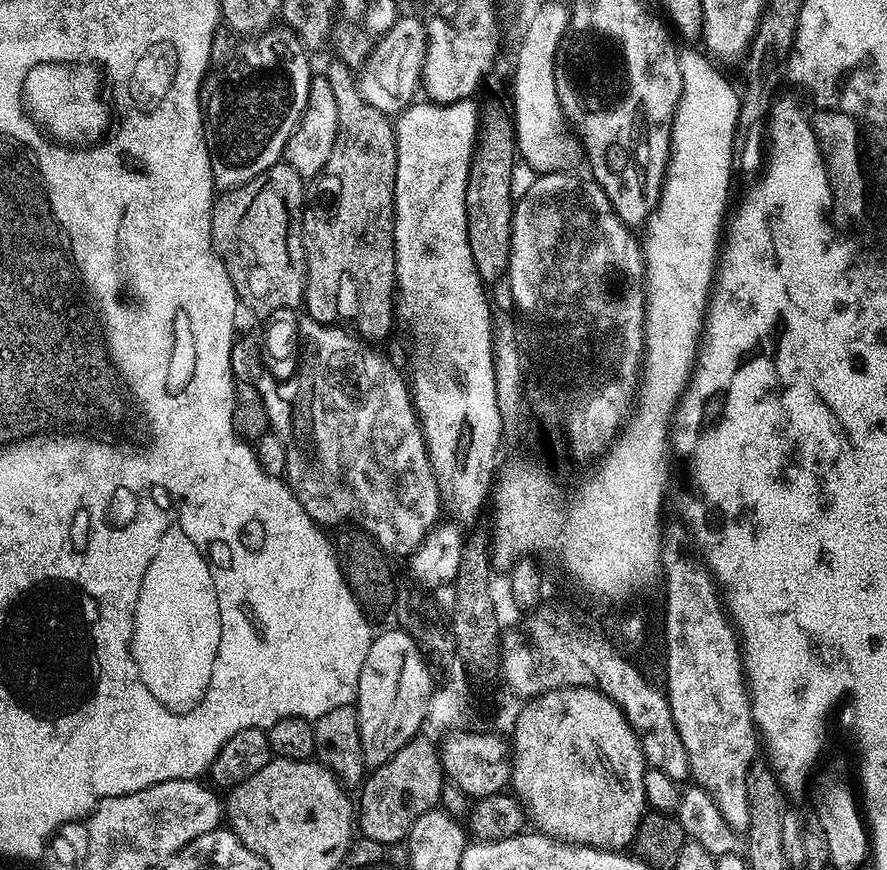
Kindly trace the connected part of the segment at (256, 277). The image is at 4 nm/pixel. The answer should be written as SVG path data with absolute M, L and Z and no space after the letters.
M283 162L270 166L262 174L258 174L258 178L254 178L250 182L246 182L237 188L227 189L223 194L215 197L212 206L212 225L210 226L210 234L212 235L212 248L218 254L218 258L222 262L222 266L226 266L226 274L230 274L230 282L236 291L237 301L241 305L244 304L252 312L264 318L271 317L272 313L288 309L299 309L304 303L304 288L308 284L308 271L306 270L306 246L304 245L304 205L306 203L306 180L305 177L299 176L295 170Z

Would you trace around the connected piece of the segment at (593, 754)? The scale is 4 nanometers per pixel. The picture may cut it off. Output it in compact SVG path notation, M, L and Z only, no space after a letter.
M555 688L553 692L543 692L541 696L529 699L520 709L520 717L516 720L516 729L510 733L510 754L512 757L512 778L510 788L513 793L526 805L537 829L543 835L552 836L556 840L564 840L568 844L584 844L588 848L607 848L609 850L624 850L635 841L636 831L641 818L646 811L644 798L644 773L646 765L640 737L630 726L630 722L624 717L624 712L606 694L602 694L597 688Z

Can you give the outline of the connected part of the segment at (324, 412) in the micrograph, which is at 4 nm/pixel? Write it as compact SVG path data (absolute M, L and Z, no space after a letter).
M304 318L299 321L299 335L302 337L302 355L298 360L298 371L294 377L296 393L292 396L292 441L287 441L288 461L284 476L292 493L298 498L302 510L310 514L310 518L321 526L328 524L340 524L343 520L353 520L359 531L368 533L379 548L393 557L411 557L416 548L427 538L429 532L438 524L441 519L440 504L442 497L440 487L436 481L436 475L432 469L432 463L428 457L428 447L424 441L424 433L420 430L420 422L416 409L412 403L409 383L400 377L400 372L388 360L383 360L374 352L370 352L365 343L362 343L351 331L340 326L320 324L311 318Z

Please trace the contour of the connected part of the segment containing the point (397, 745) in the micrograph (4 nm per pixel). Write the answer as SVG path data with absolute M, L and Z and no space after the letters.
M403 630L384 632L368 646L366 662L358 678L354 707L358 714L364 760L369 766L385 764L406 742L421 731L434 689L432 672L424 661L425 653Z

